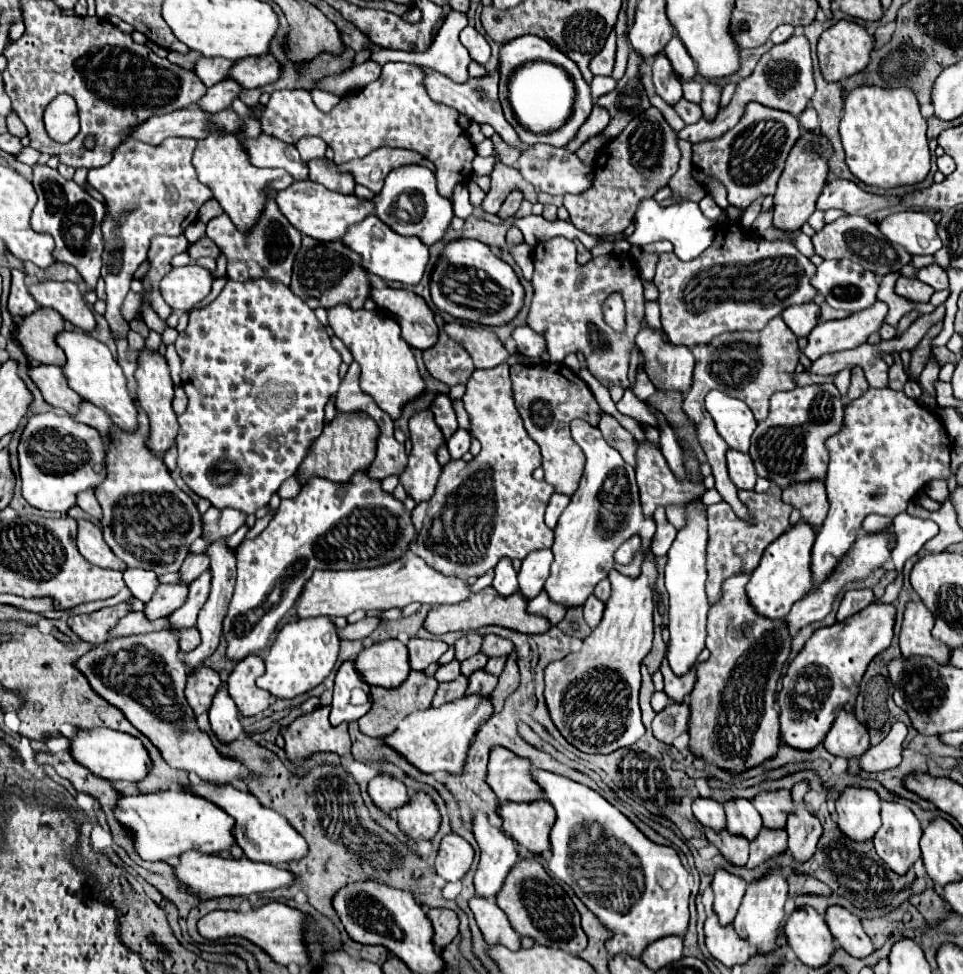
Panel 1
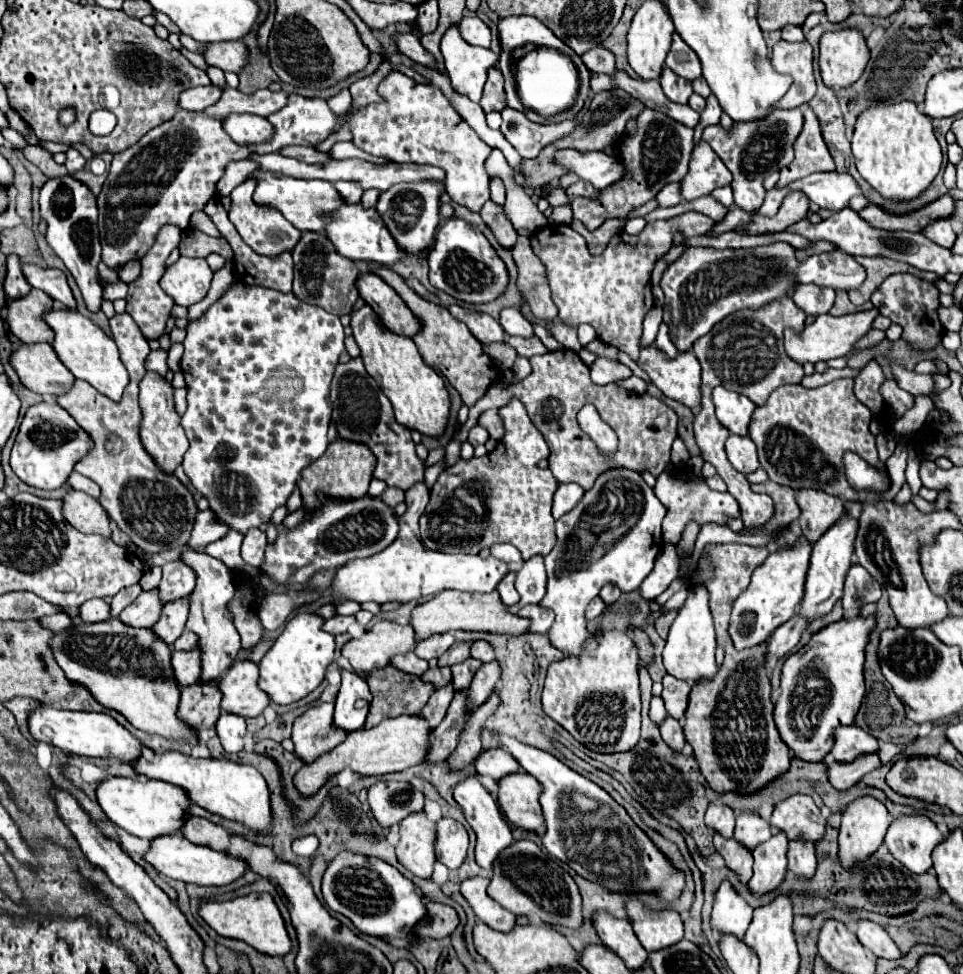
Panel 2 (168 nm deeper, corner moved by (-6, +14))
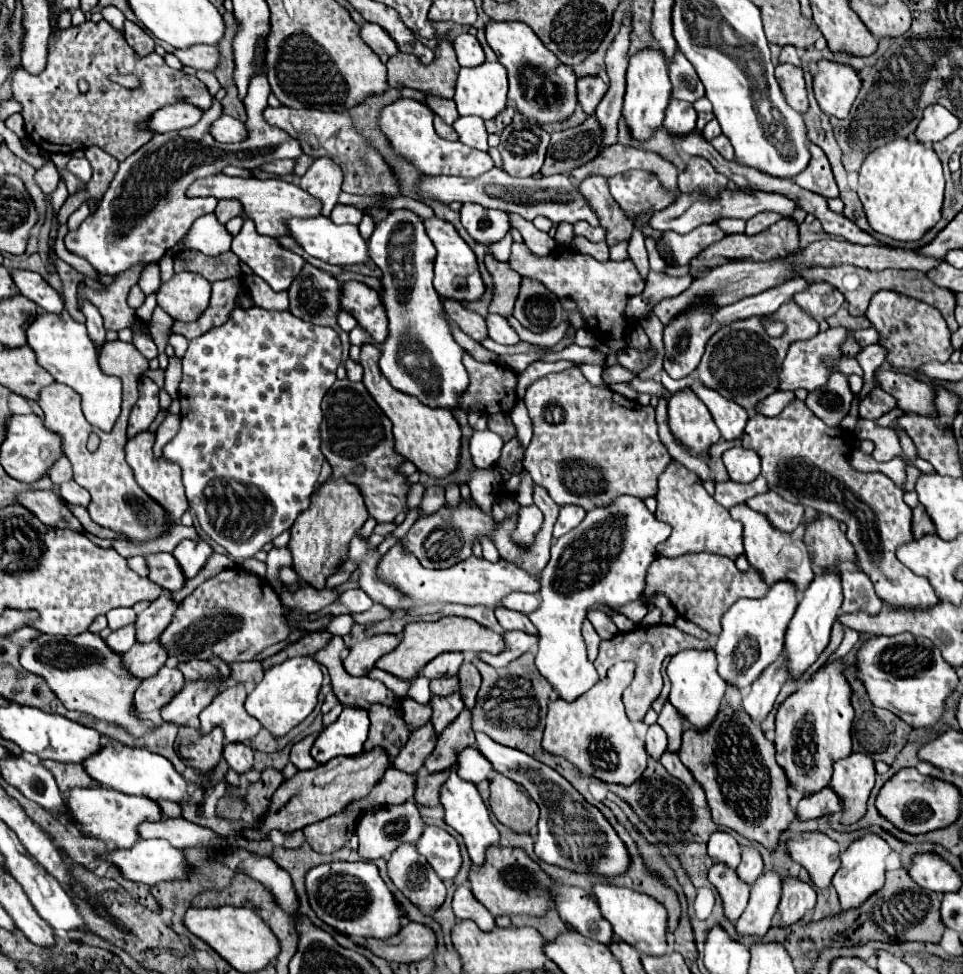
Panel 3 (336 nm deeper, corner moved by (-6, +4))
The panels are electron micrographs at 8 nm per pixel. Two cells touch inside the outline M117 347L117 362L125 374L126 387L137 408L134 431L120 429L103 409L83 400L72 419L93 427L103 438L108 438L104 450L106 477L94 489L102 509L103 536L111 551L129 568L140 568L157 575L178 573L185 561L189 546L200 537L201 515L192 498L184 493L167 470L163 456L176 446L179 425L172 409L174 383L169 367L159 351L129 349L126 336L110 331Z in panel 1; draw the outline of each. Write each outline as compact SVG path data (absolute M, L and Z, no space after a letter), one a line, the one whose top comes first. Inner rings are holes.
M110 331L117 347L117 362L125 374L126 387L137 408L137 425L134 431L120 429L103 409L83 400L72 419L93 427L103 438L108 438L104 450L106 477L94 489L94 495L102 509L103 536L111 551L129 568L140 568L157 575L178 573L185 561L189 546L200 537L201 515L192 498L184 493L174 480L175 475L167 470L161 458L146 450L149 418L141 408L137 396L135 370L138 367L139 351L129 349L126 336Z
M147 347L142 348L139 351L138 367L134 376L137 383L139 405L147 412L147 418L149 418L148 439L145 442L146 450L151 451L151 454L156 458L163 460L165 453L171 447L176 446L179 428L178 416L172 409L174 383L171 382L167 360L159 351L151 352Z

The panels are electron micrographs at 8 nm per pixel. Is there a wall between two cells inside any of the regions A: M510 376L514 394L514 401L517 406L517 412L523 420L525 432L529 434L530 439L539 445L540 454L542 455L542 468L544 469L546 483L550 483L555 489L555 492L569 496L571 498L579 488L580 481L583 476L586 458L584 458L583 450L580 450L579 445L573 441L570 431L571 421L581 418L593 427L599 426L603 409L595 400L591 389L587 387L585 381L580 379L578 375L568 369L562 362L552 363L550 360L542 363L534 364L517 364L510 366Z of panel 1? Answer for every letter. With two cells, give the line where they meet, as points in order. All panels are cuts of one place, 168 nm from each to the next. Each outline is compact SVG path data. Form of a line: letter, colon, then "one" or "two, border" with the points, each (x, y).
A: one

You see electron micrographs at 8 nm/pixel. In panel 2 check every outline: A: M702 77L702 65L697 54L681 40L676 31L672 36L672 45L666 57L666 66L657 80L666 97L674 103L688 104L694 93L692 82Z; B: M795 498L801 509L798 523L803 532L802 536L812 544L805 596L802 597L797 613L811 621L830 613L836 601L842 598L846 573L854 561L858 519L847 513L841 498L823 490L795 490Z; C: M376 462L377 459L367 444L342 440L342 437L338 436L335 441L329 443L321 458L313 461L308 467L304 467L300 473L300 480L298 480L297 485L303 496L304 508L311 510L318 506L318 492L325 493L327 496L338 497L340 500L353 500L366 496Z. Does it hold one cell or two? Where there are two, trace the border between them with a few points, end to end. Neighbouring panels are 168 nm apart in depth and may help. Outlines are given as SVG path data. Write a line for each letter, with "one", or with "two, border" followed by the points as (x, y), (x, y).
A: two, border (666, 66), (679, 74), (691, 82)
B: two, border (845, 510), (821, 536), (811, 543)
C: one

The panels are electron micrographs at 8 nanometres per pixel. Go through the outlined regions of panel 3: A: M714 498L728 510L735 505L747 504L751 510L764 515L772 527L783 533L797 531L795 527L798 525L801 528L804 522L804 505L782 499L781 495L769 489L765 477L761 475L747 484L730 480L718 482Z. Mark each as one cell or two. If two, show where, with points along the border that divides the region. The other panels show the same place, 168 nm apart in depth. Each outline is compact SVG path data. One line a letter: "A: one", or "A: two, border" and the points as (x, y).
A: two, border (770, 490), (750, 497), (746, 503)

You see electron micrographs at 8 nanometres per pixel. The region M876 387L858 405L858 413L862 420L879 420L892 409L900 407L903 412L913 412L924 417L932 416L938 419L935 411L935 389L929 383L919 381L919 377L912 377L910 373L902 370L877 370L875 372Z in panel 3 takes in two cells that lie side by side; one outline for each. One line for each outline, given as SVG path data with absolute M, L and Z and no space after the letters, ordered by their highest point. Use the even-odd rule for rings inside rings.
M877 370L875 372L876 387L889 393L897 401L903 412L913 412L924 417L938 419L935 411L935 389L929 383L919 381L902 370Z
M874 387L859 404L858 413L862 420L879 420L880 417L898 407L897 401L889 393Z

